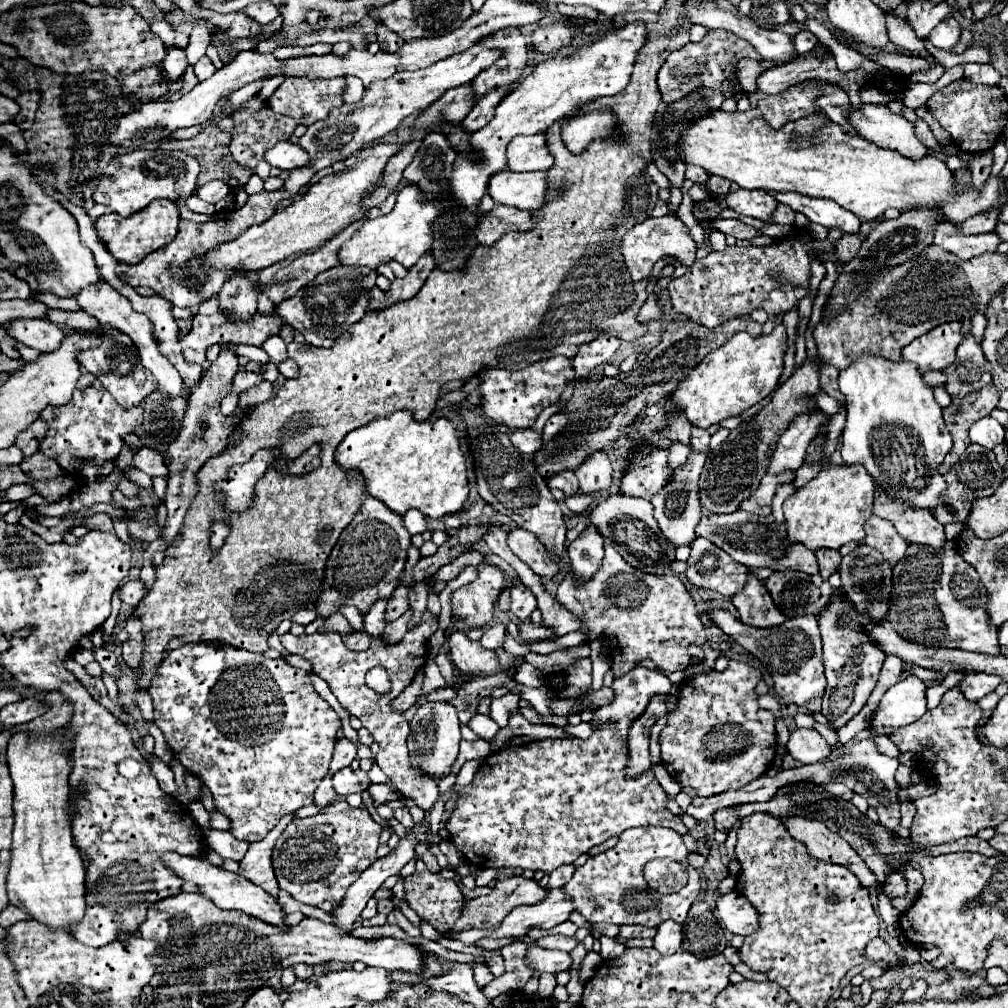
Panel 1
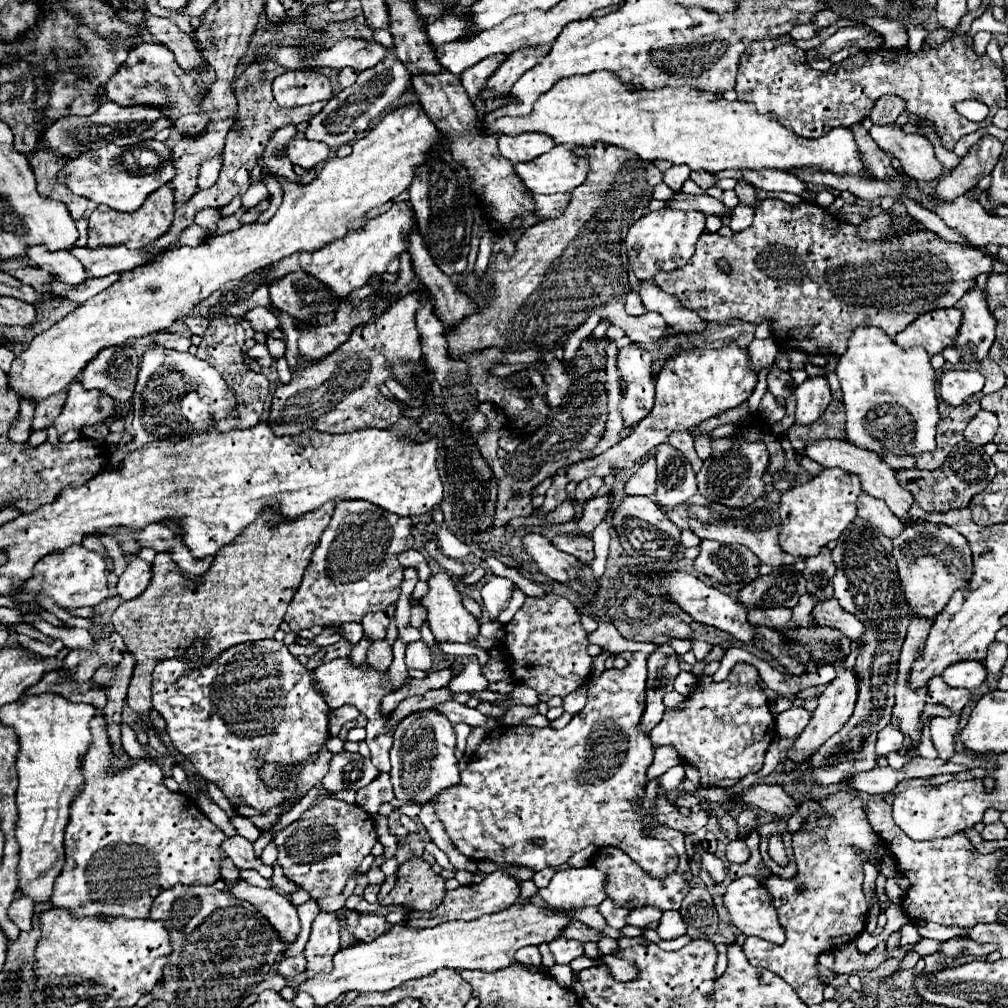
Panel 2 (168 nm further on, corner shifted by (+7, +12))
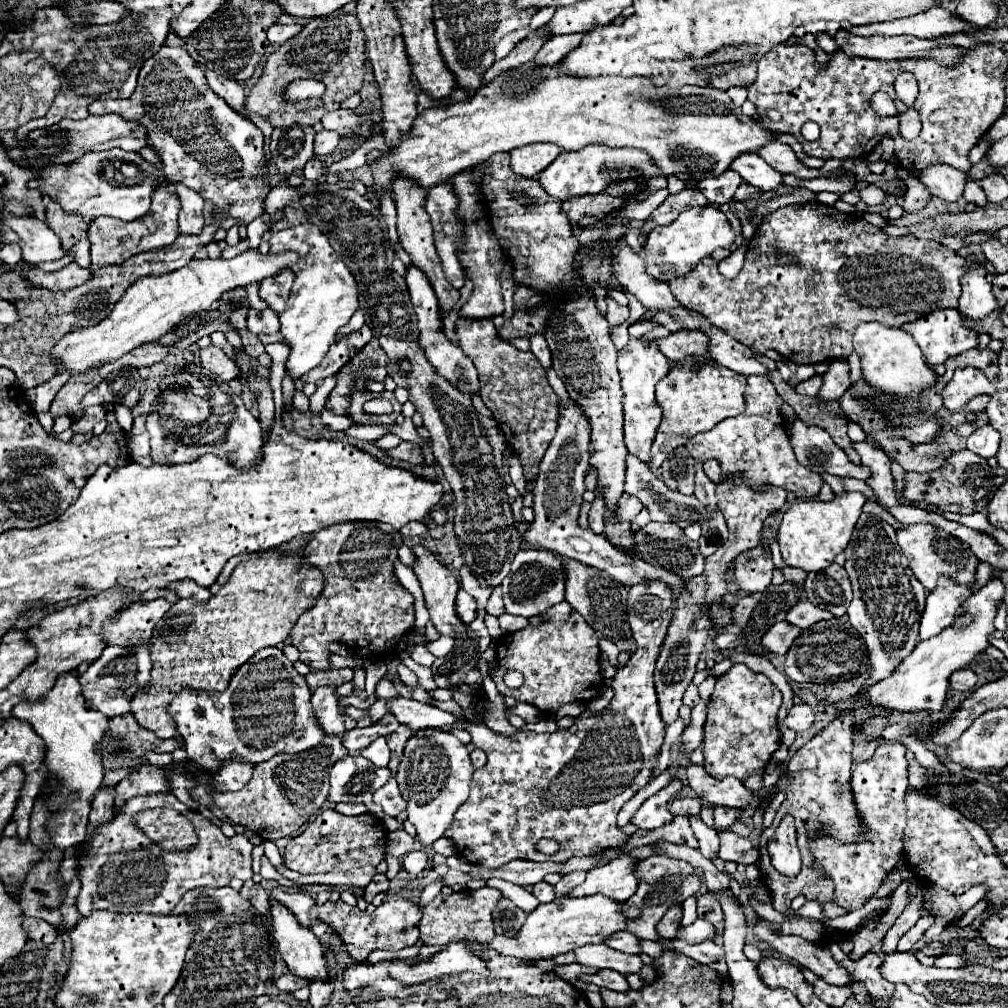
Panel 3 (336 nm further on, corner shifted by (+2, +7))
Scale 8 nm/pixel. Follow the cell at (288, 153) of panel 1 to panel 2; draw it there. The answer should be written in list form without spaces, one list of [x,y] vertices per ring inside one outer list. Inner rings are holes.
[[[293,138],[287,148],[285,148],[287,158],[301,166],[301,168],[315,168],[317,164],[325,162],[331,154],[331,150],[327,144],[323,142],[311,142],[305,138]]]

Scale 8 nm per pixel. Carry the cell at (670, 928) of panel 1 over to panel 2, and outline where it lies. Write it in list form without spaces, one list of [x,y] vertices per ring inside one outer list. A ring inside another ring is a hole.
[[[675,910],[663,912],[663,916],[659,920],[659,926],[657,926],[657,934],[663,940],[673,940],[673,938],[683,936],[685,934],[685,922],[683,922],[681,914],[675,912]]]

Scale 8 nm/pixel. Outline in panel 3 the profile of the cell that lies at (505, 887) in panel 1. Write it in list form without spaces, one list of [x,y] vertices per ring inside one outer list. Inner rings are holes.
[[[482,887],[482,889],[464,889],[460,893],[438,893],[434,901],[430,901],[424,909],[424,917],[420,921],[420,941],[424,945],[446,945],[450,941],[476,941],[490,943],[494,939],[494,923],[492,909],[500,899],[498,889]]]

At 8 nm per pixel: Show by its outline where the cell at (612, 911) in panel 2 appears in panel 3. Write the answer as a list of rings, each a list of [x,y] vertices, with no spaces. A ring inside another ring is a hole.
[[[694,871],[692,875],[664,875],[656,883],[640,883],[638,891],[626,901],[628,905],[638,905],[642,909],[642,917],[638,921],[630,921],[632,933],[638,933],[642,939],[660,941],[660,933],[656,931],[656,923],[664,917],[664,913],[688,897],[696,897],[700,891],[700,875]]]

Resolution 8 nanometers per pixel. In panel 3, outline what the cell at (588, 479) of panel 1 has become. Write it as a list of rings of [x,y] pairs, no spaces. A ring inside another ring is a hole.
[[[598,495],[592,503],[592,509],[590,509],[590,515],[588,515],[588,523],[590,523],[590,529],[594,533],[602,533],[604,531],[604,511],[606,511],[606,505],[602,501],[602,497]]]

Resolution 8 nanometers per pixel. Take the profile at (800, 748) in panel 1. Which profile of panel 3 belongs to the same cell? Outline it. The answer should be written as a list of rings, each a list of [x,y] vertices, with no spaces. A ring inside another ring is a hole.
[[[806,703],[800,705],[792,705],[792,709],[786,715],[786,725],[790,729],[794,729],[796,733],[802,733],[806,729],[810,729],[814,723],[814,713]]]

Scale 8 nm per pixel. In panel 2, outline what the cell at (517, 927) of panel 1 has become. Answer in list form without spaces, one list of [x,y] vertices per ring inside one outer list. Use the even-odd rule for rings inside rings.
[[[593,866],[559,870],[547,888],[539,890],[543,902],[557,912],[581,910],[587,906],[599,906],[607,896],[603,890],[601,872]]]

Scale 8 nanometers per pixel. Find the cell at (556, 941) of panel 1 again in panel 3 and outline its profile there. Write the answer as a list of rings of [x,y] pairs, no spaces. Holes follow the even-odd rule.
[[[622,931],[622,933],[616,933],[614,937],[610,937],[610,941],[604,941],[608,945],[612,945],[612,949],[618,949],[622,953],[636,953],[640,955],[642,949],[640,949],[640,939],[634,935],[634,933],[628,933],[628,931]]]

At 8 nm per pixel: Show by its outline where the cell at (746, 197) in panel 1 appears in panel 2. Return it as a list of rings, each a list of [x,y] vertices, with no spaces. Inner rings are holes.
[[[745,180],[737,182],[735,192],[741,204],[755,210],[753,224],[731,238],[703,232],[689,264],[671,272],[659,272],[655,284],[663,292],[677,296],[687,310],[693,310],[705,322],[735,318],[757,324],[767,318],[773,338],[781,348],[837,356],[847,350],[847,340],[859,326],[877,326],[893,338],[921,314],[955,306],[957,300],[977,284],[979,274],[991,274],[993,270],[993,256],[979,248],[945,242],[931,230],[919,230],[893,240],[869,242],[855,236],[855,226],[839,222],[839,216],[833,216],[815,204],[801,202],[789,206],[777,198],[757,202],[757,190]],[[719,260],[727,260],[729,272],[723,272],[717,266]]]

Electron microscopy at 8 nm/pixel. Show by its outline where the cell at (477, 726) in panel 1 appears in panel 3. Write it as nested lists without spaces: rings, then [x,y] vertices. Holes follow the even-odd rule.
[[[398,697],[398,699],[390,699],[386,701],[388,705],[388,713],[394,713],[394,717],[398,719],[398,723],[408,725],[412,731],[420,731],[426,727],[452,727],[456,723],[456,717],[440,711],[432,705],[414,701],[414,699],[406,699],[406,697]]]

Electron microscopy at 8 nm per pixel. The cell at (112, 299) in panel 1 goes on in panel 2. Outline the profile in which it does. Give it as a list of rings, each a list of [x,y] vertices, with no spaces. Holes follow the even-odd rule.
[[[29,248],[27,256],[37,268],[47,270],[59,282],[77,286],[87,280],[87,268],[75,256],[71,256],[71,252],[49,252],[45,248]]]

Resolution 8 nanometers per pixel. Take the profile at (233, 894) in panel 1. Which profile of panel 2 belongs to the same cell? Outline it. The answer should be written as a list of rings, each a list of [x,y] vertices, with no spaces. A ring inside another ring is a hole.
[[[235,880],[233,884],[227,884],[225,890],[235,898],[243,898],[251,902],[273,924],[273,928],[277,928],[279,936],[287,944],[291,944],[297,938],[301,924],[299,924],[297,908],[287,900],[287,896],[275,892],[275,888],[251,886],[245,880]]]

